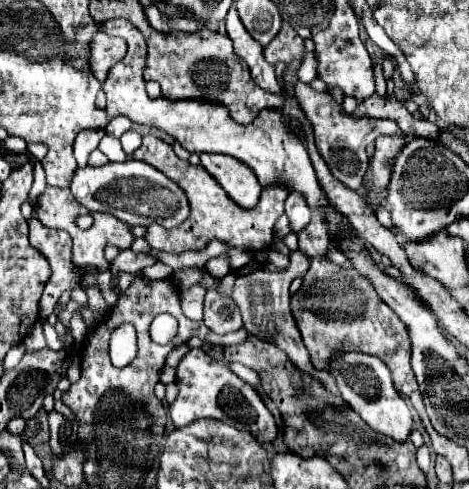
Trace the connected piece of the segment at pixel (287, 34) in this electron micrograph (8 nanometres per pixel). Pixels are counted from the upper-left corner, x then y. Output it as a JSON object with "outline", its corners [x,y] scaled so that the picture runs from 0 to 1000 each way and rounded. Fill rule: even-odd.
{"outline":[[[601,49],[588,78],[563,98],[563,115],[576,131],[610,127],[614,139],[601,151],[606,164],[606,188],[623,192],[623,172],[631,172],[631,143],[640,135],[640,119],[648,115],[648,82],[618,57],[618,49]]]}

